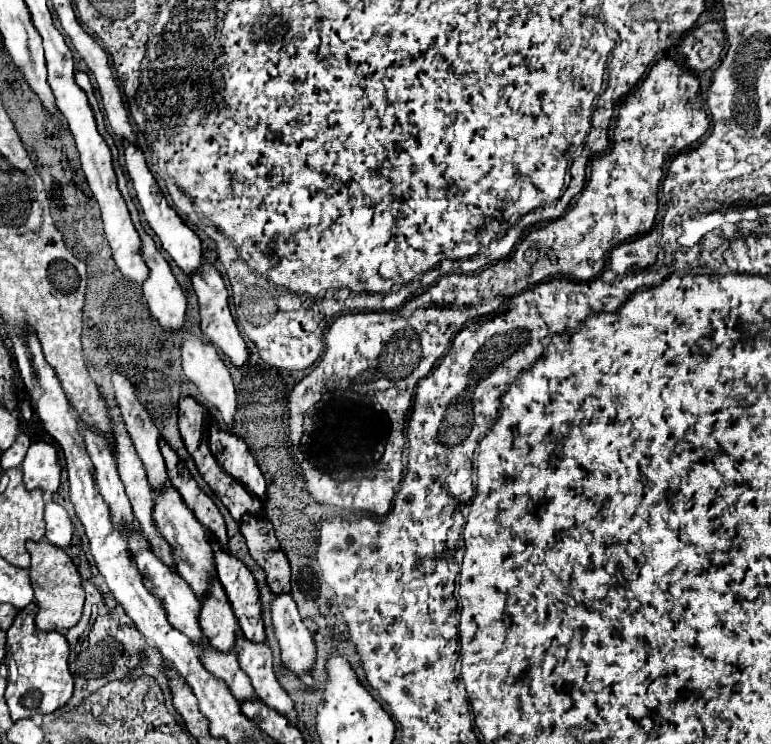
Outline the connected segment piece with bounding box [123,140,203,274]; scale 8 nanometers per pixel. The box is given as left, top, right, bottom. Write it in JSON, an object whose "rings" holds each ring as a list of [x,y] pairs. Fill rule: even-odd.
{"rings":[[[123,140],[123,146],[125,146],[125,162],[127,162],[127,172],[133,180],[133,188],[137,192],[137,200],[143,208],[143,216],[147,220],[147,224],[153,228],[153,232],[159,236],[161,240],[161,246],[163,250],[175,260],[175,264],[185,272],[185,274],[191,274],[193,270],[199,268],[201,260],[203,260],[203,254],[201,254],[201,240],[199,236],[177,216],[177,212],[167,204],[165,200],[165,194],[163,190],[157,186],[153,174],[149,172],[147,164],[145,164],[145,158],[143,158],[143,152],[139,146],[131,144],[129,140]]]}

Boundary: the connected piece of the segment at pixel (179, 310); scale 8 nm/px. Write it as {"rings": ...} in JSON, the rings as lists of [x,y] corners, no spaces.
{"rings":[[[125,192],[123,198],[125,198],[127,204],[131,204],[131,206],[127,206],[129,212],[135,212],[135,214],[131,214],[131,218],[133,218],[133,224],[135,224],[135,228],[137,228],[139,236],[141,236],[141,256],[143,256],[147,268],[149,268],[149,276],[147,276],[147,280],[143,282],[145,300],[147,300],[147,304],[149,304],[153,316],[159,320],[159,324],[161,324],[165,330],[173,330],[173,334],[175,334],[177,330],[183,328],[183,322],[185,322],[185,308],[187,308],[185,294],[183,294],[183,290],[179,288],[179,284],[177,284],[177,280],[175,280],[175,276],[173,276],[173,272],[171,272],[171,266],[167,264],[167,260],[165,260],[165,258],[161,256],[161,252],[157,250],[153,238],[143,230],[141,220],[139,220],[139,212],[137,212],[137,206],[133,204],[129,192]]]}

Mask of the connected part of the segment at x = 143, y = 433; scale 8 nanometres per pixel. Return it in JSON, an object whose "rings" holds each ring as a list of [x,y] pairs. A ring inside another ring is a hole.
{"rings":[[[113,372],[113,392],[115,392],[115,400],[121,408],[121,414],[123,414],[123,420],[125,420],[125,428],[137,448],[137,454],[147,470],[147,478],[149,478],[149,484],[151,488],[161,488],[167,484],[167,470],[165,470],[165,462],[163,462],[163,456],[161,456],[161,450],[159,450],[159,430],[155,428],[155,422],[151,422],[151,414],[149,410],[137,400],[135,396],[135,390],[133,390],[133,384],[131,380],[121,374],[121,372]]]}

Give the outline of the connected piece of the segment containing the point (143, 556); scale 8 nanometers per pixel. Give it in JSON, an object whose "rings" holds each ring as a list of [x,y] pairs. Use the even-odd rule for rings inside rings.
{"rings":[[[133,530],[129,536],[129,550],[131,554],[135,556],[135,564],[137,568],[147,574],[145,580],[147,580],[147,588],[151,588],[151,592],[155,592],[155,596],[159,596],[159,600],[163,600],[163,606],[167,608],[167,616],[171,620],[171,626],[175,626],[177,630],[181,630],[183,634],[187,634],[193,644],[199,644],[199,640],[203,640],[203,632],[199,630],[199,622],[195,620],[195,616],[199,614],[199,598],[197,594],[191,590],[191,586],[177,574],[171,570],[171,566],[167,566],[161,558],[157,558],[153,552],[151,552],[151,544],[149,540],[141,534],[141,530]]]}

